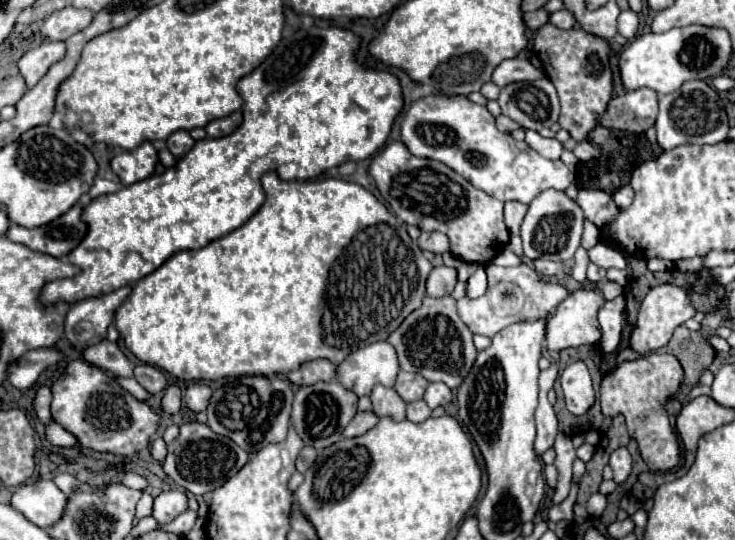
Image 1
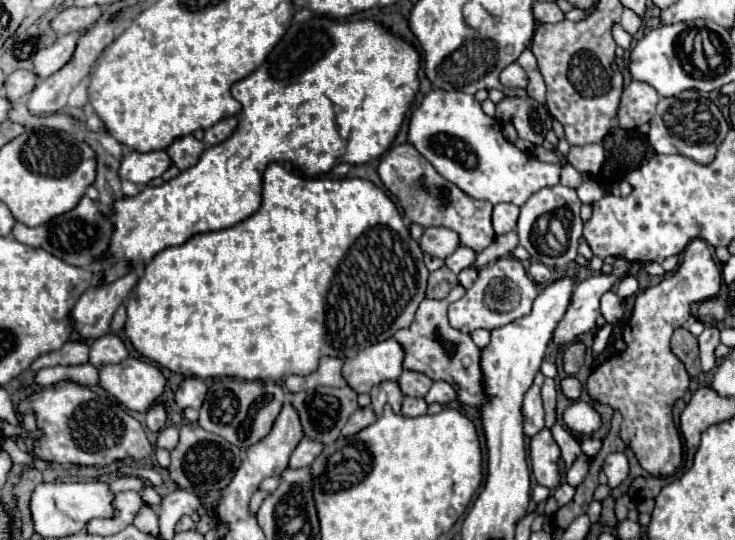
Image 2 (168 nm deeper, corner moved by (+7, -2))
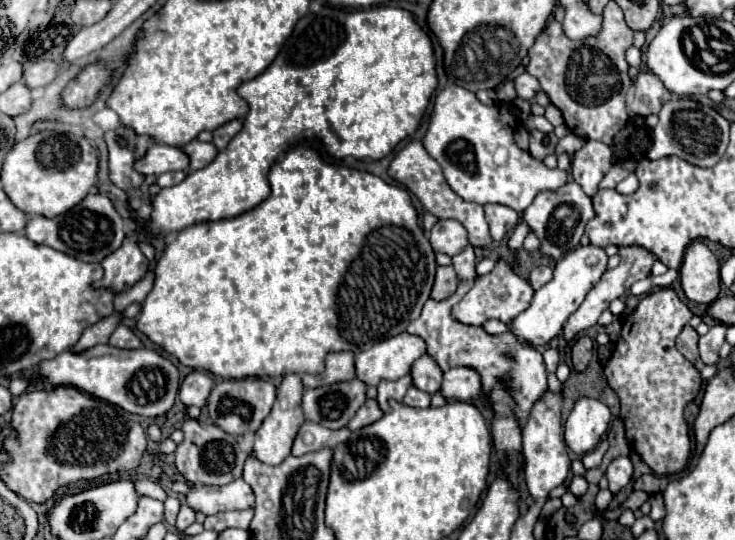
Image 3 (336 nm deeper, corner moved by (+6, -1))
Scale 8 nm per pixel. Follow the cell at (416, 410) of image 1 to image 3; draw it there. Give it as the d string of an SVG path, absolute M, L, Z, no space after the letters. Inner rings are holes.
M409 387L403 403L405 403L405 405L411 405L411 407L421 407L421 409L425 409L425 407L431 405L431 395L425 393L425 391L419 391L417 387Z

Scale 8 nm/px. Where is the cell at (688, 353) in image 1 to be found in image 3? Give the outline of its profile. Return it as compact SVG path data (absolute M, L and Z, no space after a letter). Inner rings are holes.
M685 325L683 331L681 331L679 337L677 337L677 349L679 349L697 369L703 369L703 361L701 361L701 357L699 357L697 341L699 341L697 331L695 331L691 325Z

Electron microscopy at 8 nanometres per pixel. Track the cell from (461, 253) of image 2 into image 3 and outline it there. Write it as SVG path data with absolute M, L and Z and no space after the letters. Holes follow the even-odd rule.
M471 245L463 253L453 257L453 267L459 275L459 287L457 287L455 295L449 299L443 299L443 301L429 299L425 303L419 319L411 321L407 331L425 339L427 355L431 355L443 371L447 371L451 367L459 367L459 365L471 365L473 369L477 369L481 375L481 381L483 381L483 395L487 395L491 391L491 385L495 385L495 381L499 377L505 377L505 381L511 389L511 395L515 397L515 403L517 403L515 413L521 421L527 421L527 413L531 411L531 405L543 395L543 389L547 389L547 371L545 371L543 355L533 345L521 343L511 333L511 329L507 329L501 335L489 335L489 333L485 333L483 327L463 325L463 323L455 321L451 317L453 301L461 301L465 297L465 293L473 287L475 277L477 277L475 253L473 253Z

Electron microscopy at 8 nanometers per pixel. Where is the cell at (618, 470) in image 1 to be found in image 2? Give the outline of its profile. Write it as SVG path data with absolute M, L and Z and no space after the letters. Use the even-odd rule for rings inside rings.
M612 452L604 460L604 472L608 479L608 486L616 488L620 482L628 478L628 458L622 452Z

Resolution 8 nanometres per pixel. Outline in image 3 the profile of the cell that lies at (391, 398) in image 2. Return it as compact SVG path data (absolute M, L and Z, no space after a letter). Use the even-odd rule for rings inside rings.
M405 375L405 377L397 379L397 381L381 381L381 383L379 383L379 395L377 395L377 401L379 401L379 405L381 405L381 409L383 409L385 413L391 411L391 407L389 407L389 399L403 401L403 397L405 397L405 393L407 393L411 381L413 381L411 375Z

